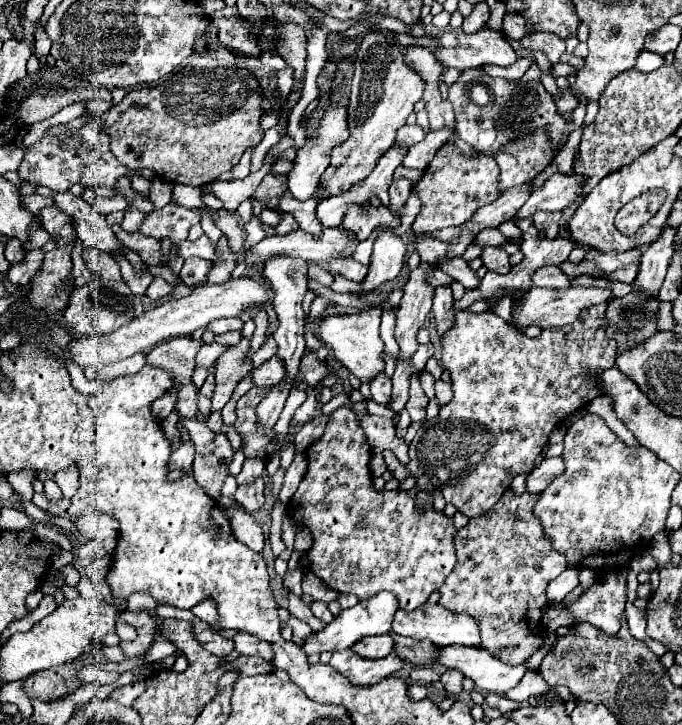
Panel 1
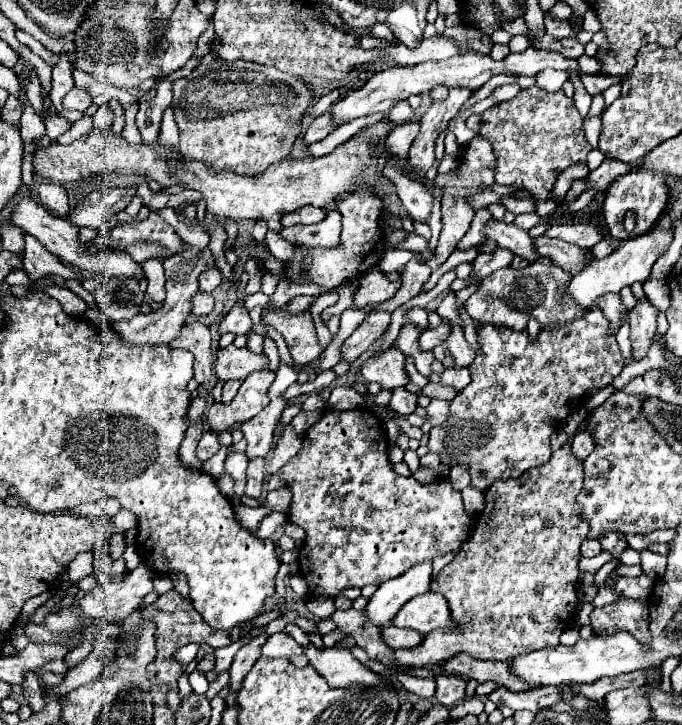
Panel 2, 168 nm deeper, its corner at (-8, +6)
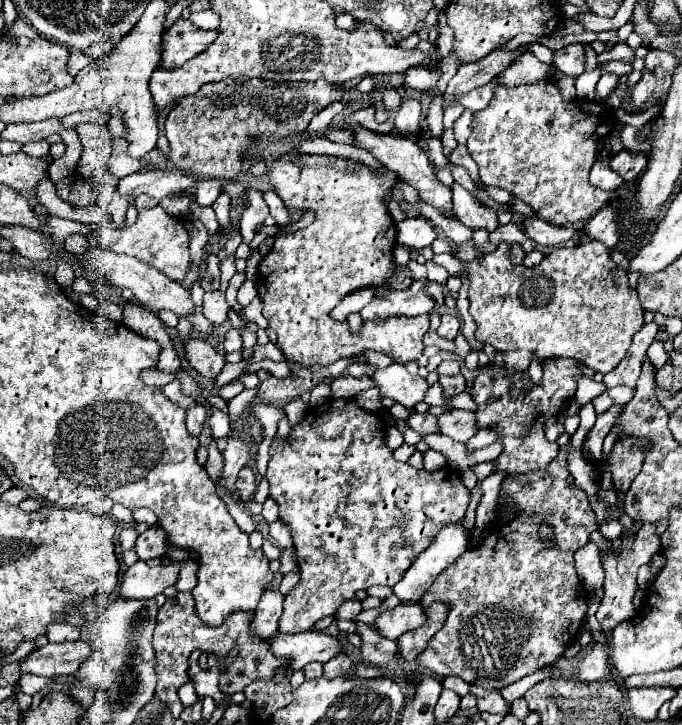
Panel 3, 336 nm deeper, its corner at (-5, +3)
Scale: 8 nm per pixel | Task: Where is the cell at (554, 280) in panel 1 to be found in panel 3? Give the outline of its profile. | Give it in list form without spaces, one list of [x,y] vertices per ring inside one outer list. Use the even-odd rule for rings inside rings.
[[[454,183],[452,193],[454,193],[454,211],[466,227],[470,227],[470,229],[484,227],[490,233],[498,227],[494,209],[480,205],[480,201],[472,193],[468,193],[462,185]]]

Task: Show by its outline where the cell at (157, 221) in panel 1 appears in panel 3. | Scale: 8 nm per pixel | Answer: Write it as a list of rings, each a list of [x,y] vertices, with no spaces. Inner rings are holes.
[[[202,179],[198,185],[196,185],[196,201],[198,205],[202,207],[208,207],[216,201],[216,197],[220,195],[222,191],[222,181],[220,179]]]

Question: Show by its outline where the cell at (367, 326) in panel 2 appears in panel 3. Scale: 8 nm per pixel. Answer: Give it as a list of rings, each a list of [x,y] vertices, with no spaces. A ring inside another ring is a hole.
[[[414,281],[408,291],[388,291],[382,299],[374,297],[362,311],[362,319],[378,319],[390,315],[422,315],[434,307],[432,295],[426,293],[428,281]]]

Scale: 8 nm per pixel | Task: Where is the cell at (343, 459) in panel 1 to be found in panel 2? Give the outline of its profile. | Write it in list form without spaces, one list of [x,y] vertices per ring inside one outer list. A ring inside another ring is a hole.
[[[355,408],[355,410],[343,410],[343,412],[325,412],[321,416],[321,420],[305,432],[303,448],[299,450],[297,456],[291,458],[289,464],[285,464],[281,468],[281,472],[283,472],[283,478],[289,486],[289,490],[293,492],[293,502],[291,502],[287,518],[289,518],[289,522],[301,526],[307,532],[305,542],[299,550],[299,572],[305,576],[305,580],[309,584],[309,596],[329,596],[329,598],[333,598],[343,588],[363,588],[367,584],[377,584],[379,586],[381,582],[385,582],[389,578],[401,576],[403,572],[407,572],[411,566],[415,566],[419,562],[433,560],[433,558],[445,556],[445,554],[457,554],[459,548],[461,548],[461,542],[463,542],[463,538],[465,538],[465,534],[469,532],[469,526],[471,526],[471,516],[463,508],[461,492],[453,490],[453,486],[447,478],[439,478],[431,484],[419,484],[413,476],[409,476],[409,478],[397,476],[391,470],[391,462],[387,458],[387,436],[385,436],[383,422],[375,414],[371,414],[367,408]]]

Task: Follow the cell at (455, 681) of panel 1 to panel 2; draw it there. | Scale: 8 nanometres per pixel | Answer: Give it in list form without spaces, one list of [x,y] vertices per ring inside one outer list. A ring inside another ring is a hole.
[[[449,674],[449,676],[435,676],[435,682],[437,682],[437,692],[435,692],[435,700],[447,708],[459,704],[461,700],[465,700],[465,686],[467,686],[467,680],[461,678],[461,676],[455,676],[455,674]]]

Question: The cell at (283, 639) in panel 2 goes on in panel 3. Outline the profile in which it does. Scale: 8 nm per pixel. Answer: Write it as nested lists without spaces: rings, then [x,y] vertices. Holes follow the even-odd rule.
[[[306,631],[296,635],[276,633],[270,645],[276,657],[294,659],[292,663],[289,663],[292,672],[302,669],[310,661],[326,663],[334,659],[336,655],[346,653],[340,639],[330,637],[326,633],[316,633],[316,631]]]

